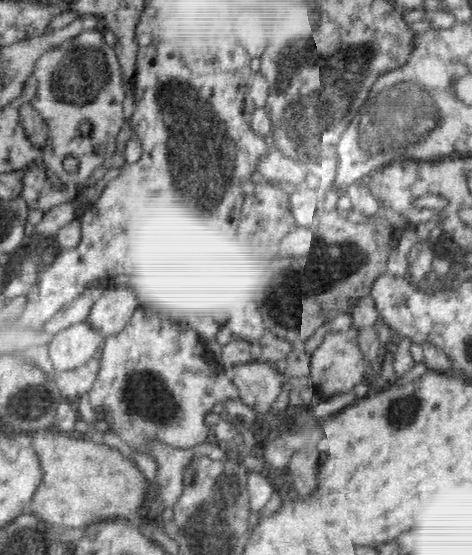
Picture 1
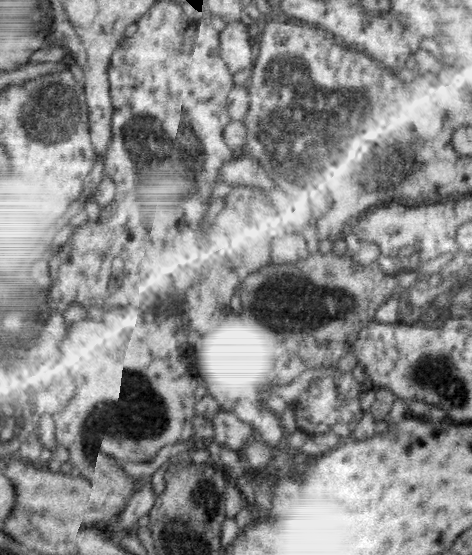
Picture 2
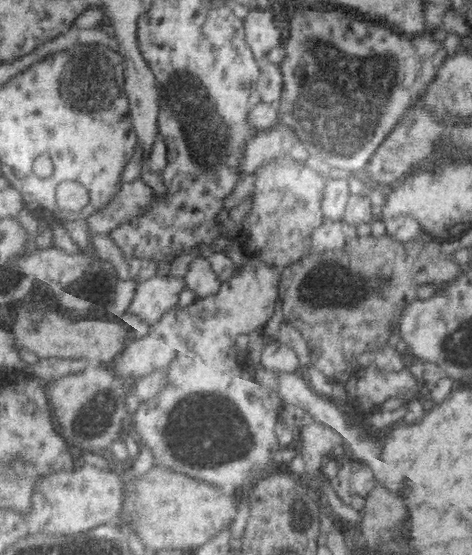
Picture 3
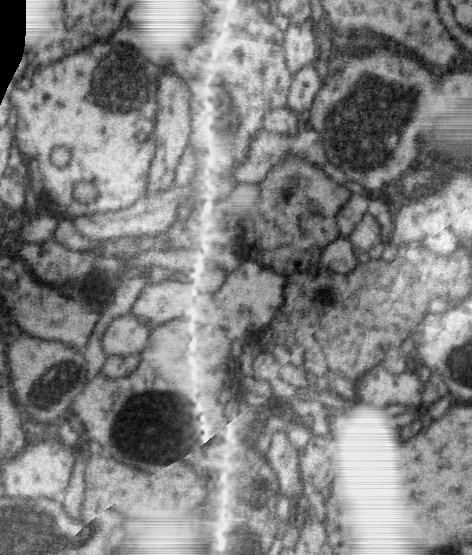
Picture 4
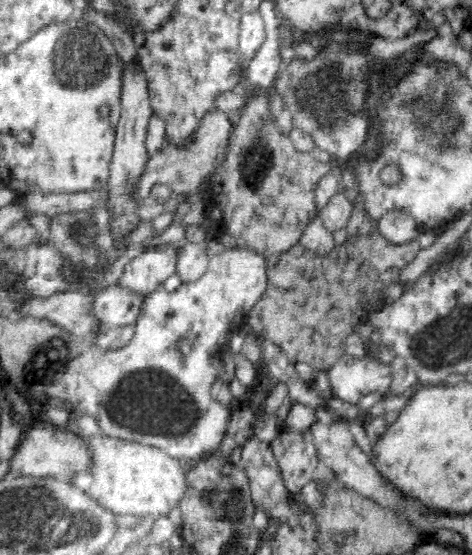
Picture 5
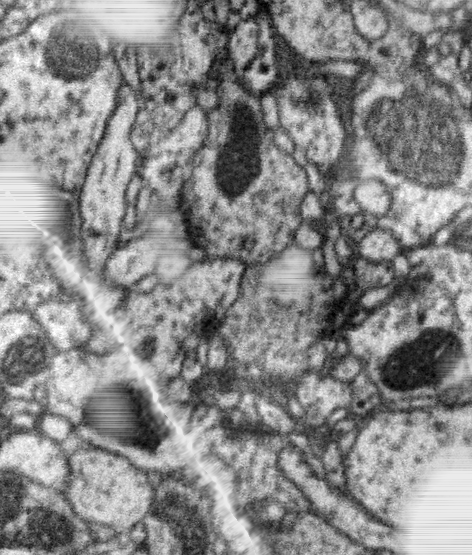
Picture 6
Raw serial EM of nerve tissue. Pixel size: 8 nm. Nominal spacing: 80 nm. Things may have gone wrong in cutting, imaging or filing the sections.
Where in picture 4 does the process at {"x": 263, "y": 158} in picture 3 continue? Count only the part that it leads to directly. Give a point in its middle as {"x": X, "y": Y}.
{"x": 268, "y": 150}

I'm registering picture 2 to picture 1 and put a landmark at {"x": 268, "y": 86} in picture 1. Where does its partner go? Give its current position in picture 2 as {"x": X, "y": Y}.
{"x": 247, "y": 100}

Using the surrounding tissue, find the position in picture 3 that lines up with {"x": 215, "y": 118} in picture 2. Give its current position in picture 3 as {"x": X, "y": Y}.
{"x": 246, "y": 101}

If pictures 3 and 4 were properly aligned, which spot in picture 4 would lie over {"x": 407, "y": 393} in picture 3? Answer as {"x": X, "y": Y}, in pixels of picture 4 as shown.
{"x": 410, "y": 401}

